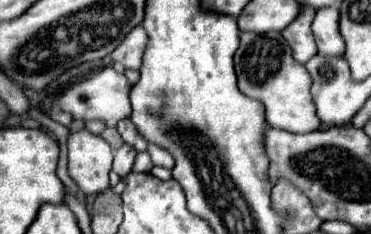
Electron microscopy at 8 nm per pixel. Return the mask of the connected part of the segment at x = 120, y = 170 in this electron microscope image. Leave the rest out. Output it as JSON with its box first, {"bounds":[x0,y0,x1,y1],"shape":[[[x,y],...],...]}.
{"bounds":[113,144,135,176],"shape":[[[123,144],[117,152],[115,152],[115,160],[113,160],[113,172],[117,172],[119,176],[127,176],[133,168],[133,160],[135,160],[135,150],[129,144]]]}

